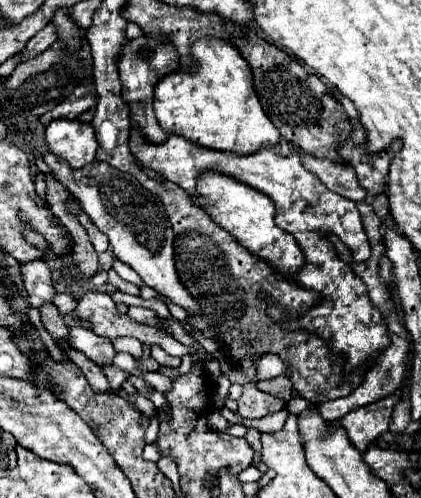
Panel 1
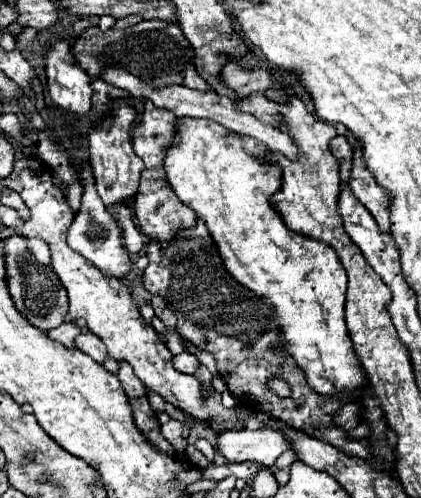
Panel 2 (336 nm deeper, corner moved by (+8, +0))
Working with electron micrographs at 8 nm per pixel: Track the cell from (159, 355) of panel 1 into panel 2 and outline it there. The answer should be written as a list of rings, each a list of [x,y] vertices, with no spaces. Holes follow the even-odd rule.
[[[182,352],[182,354],[174,356],[172,358],[172,364],[174,364],[174,368],[178,372],[184,372],[184,374],[194,374],[200,368],[198,358],[194,354],[190,354],[190,352]]]

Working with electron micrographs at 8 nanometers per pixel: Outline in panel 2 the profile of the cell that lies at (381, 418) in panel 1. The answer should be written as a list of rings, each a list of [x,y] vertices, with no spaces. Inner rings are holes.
[[[262,428],[256,432],[226,430],[224,434],[218,434],[216,448],[228,462],[258,462],[270,468],[290,444],[278,430]]]

